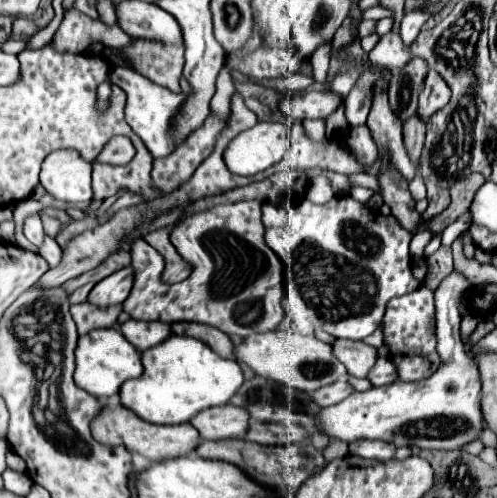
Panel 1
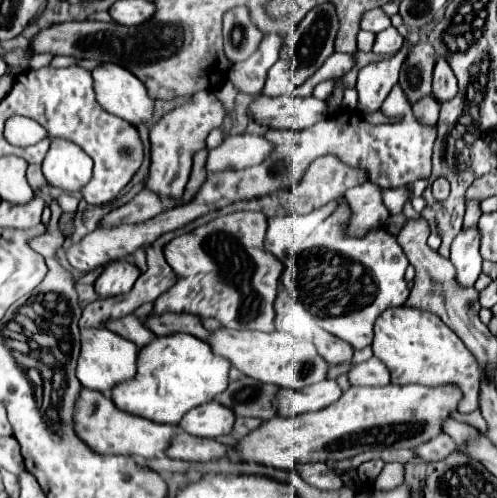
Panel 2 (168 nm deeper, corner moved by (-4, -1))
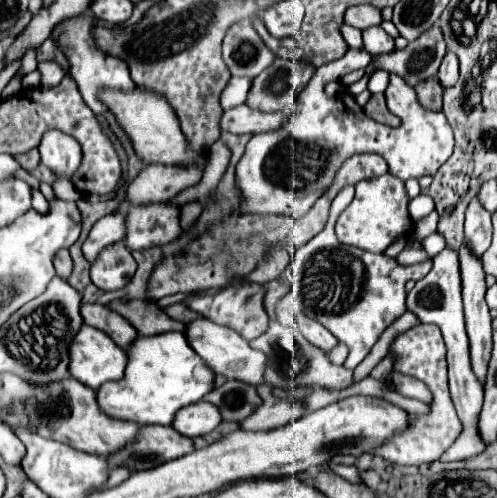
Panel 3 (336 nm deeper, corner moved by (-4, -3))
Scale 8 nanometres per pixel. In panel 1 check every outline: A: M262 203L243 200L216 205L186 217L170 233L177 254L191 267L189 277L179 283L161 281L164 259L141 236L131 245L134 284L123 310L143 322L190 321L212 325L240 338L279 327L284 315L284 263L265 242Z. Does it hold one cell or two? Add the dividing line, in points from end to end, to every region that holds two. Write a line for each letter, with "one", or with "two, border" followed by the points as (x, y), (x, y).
A: one

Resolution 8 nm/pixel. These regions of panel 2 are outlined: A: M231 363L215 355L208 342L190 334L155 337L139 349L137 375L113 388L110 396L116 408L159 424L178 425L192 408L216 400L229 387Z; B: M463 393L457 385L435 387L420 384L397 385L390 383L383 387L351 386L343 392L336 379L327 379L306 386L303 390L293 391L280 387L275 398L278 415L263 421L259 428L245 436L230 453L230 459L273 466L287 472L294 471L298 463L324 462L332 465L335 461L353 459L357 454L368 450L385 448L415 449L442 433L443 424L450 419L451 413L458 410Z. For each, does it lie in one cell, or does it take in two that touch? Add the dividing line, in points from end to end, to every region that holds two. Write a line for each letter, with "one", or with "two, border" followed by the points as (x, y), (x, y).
A: one
B: two, border (344, 392), (335, 401), (321, 409), (304, 411), (296, 415), (278, 415)

